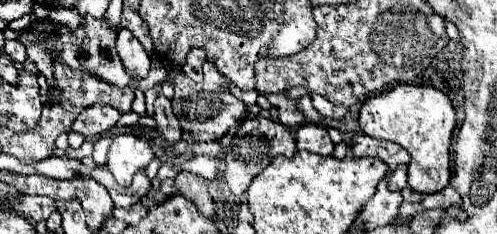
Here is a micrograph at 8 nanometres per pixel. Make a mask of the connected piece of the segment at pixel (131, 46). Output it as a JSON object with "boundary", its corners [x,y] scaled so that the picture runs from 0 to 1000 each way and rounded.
{"boundary":[[[239,124],[235,141],[235,218],[243,226],[243,261],[264,338],[280,346],[300,321],[300,235],[280,184],[280,167],[260,124]]]}

